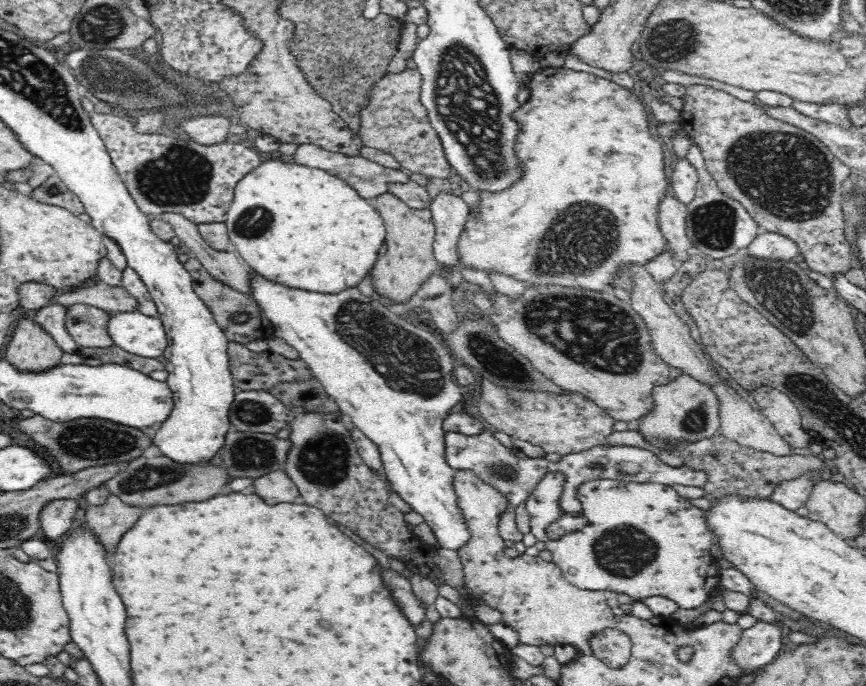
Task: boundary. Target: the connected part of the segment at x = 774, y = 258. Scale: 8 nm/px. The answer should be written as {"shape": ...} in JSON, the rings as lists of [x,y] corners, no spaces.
{"shape":[[[760,232],[760,236],[746,248],[746,256],[756,262],[774,262],[774,264],[790,264],[798,256],[798,248],[794,242]]]}

